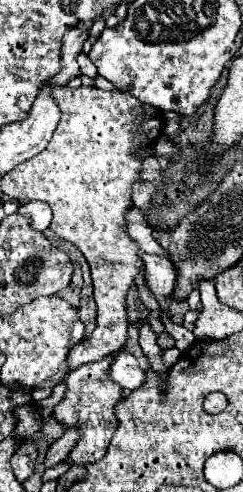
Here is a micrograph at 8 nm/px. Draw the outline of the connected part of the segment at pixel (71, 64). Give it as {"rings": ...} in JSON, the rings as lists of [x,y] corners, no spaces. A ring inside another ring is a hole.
{"rings":[[[87,20],[87,22],[81,22],[77,24],[71,32],[67,32],[63,36],[63,68],[57,76],[51,78],[53,84],[57,86],[63,86],[67,84],[69,78],[73,76],[79,76],[79,66],[77,66],[77,54],[81,52],[83,48],[83,42],[87,40],[89,36],[89,28],[91,28],[93,20]]]}

